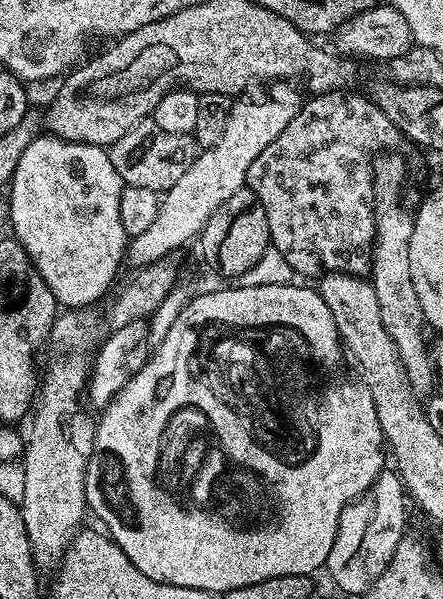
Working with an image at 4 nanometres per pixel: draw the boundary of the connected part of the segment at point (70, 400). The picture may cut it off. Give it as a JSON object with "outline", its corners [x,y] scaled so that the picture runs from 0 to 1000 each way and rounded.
{"outline":[[[138,596],[147,599],[129,599],[111,614],[99,614],[97,619],[97,638],[88,646],[88,678],[72,688],[70,701],[74,699],[74,721],[61,726],[54,735],[54,755],[52,771],[56,770],[56,788],[50,790],[47,800],[56,805],[56,815],[50,816],[50,833],[43,833],[43,845],[47,850],[47,861],[52,863],[52,876],[61,876],[61,896],[70,903],[74,912],[74,940],[84,945],[86,955],[113,957],[126,955],[138,943],[138,932],[147,927],[147,918],[153,917],[158,903],[163,903],[167,893],[174,891],[178,881],[185,878],[183,873],[196,866],[196,848],[192,845],[192,780],[201,775],[201,766],[210,761],[210,748],[214,745],[214,735],[219,731],[219,708],[212,694],[190,693],[183,688],[183,666],[187,673],[187,661],[196,653],[196,641],[201,638],[201,621],[205,618],[205,606],[199,598],[192,596]]]}

